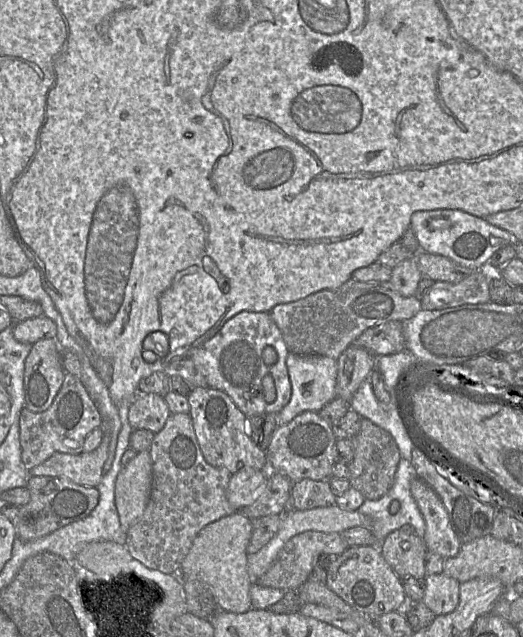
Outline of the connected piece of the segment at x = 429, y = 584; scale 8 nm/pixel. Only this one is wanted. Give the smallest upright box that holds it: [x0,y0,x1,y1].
[422,573,460,615]

